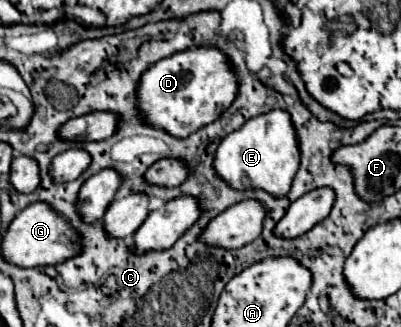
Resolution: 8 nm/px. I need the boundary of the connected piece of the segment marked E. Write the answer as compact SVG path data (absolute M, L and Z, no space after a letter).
M282 109L252 117L238 131L224 137L212 163L216 175L232 185L232 189L264 189L272 197L284 197L288 193L298 165L300 149L296 141L296 129L292 127L290 115Z

